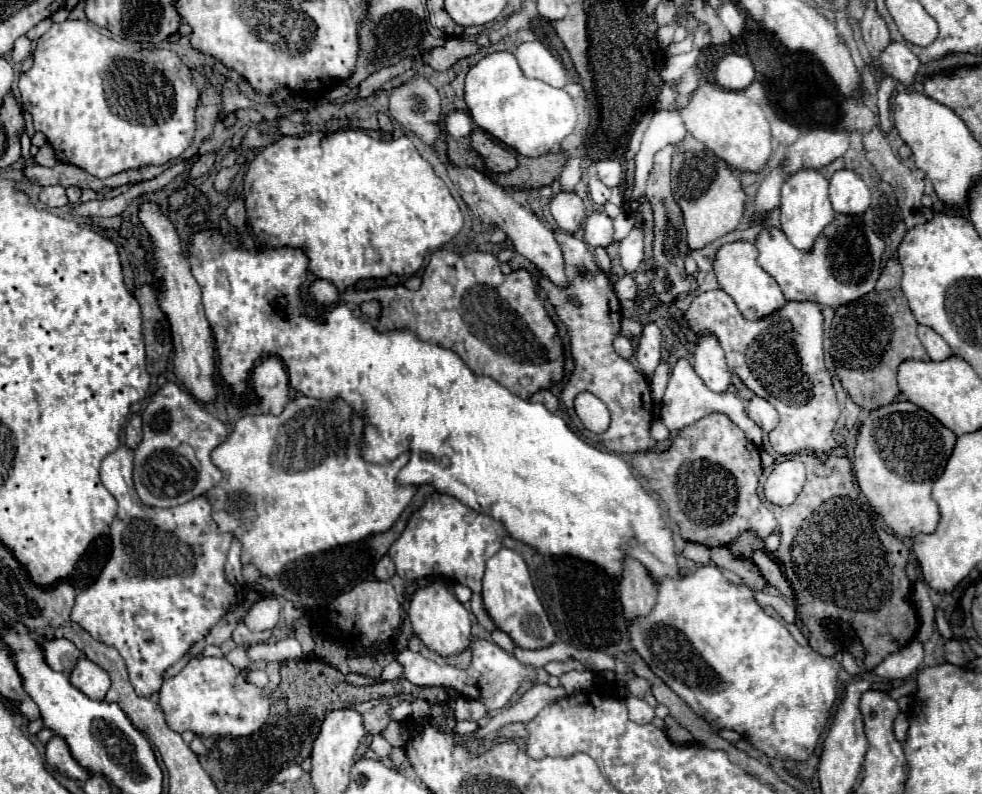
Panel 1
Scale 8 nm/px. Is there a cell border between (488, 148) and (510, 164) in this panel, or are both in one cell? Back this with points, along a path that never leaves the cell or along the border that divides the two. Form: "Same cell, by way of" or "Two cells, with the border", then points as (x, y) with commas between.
Same cell, by way of (497, 158)

